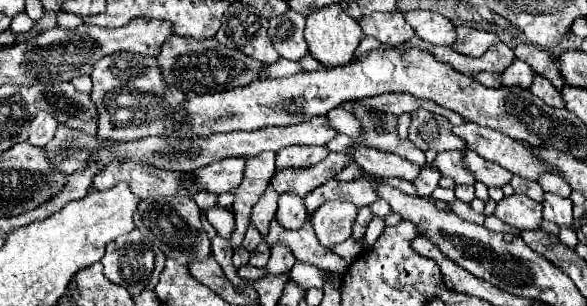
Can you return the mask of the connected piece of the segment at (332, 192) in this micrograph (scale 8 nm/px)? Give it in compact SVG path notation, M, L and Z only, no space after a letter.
M332 178L326 184L308 192L308 196L306 196L308 214L312 214L312 210L316 210L316 206L320 206L322 202L332 200L332 198L344 198L348 202L354 202L356 206L370 206L378 200L376 184L378 182L372 182L368 178L358 178L352 182L338 182Z

